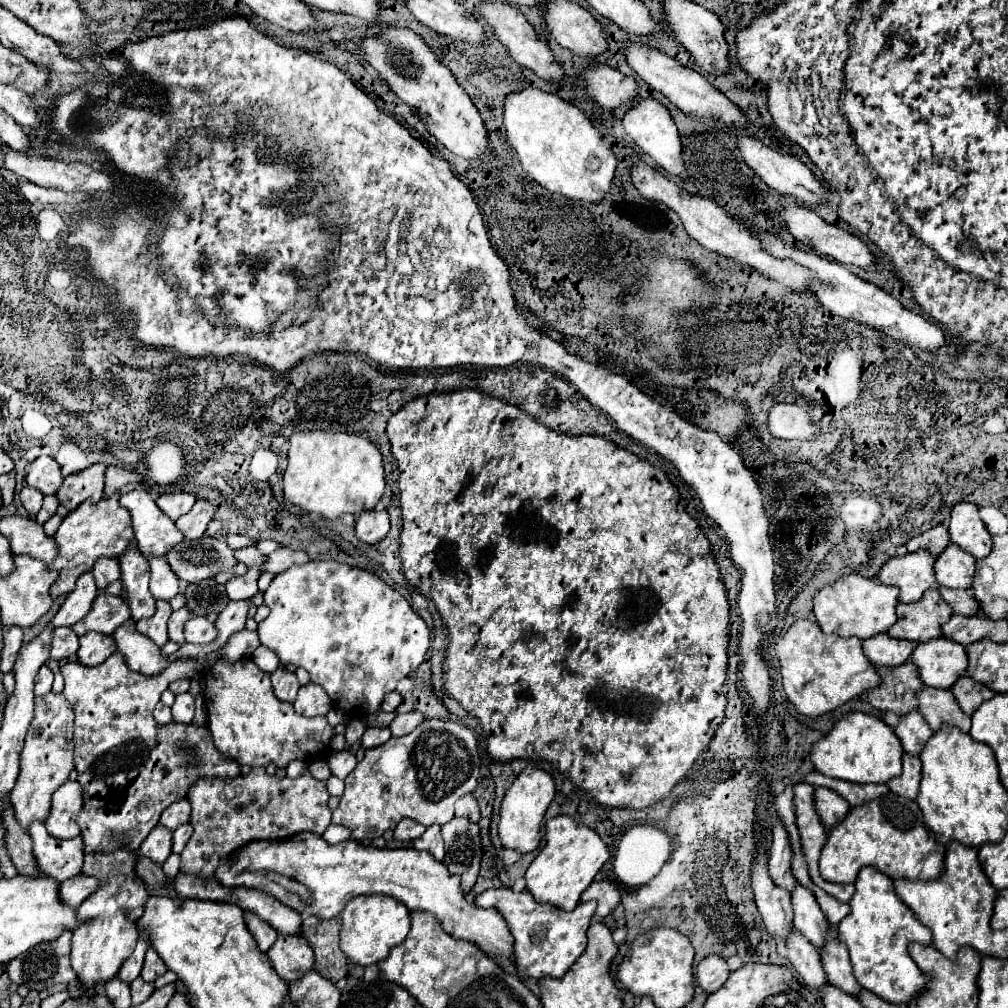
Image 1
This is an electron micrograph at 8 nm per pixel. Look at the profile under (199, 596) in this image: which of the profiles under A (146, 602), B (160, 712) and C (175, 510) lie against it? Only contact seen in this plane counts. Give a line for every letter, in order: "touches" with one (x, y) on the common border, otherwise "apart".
A: apart
B: apart
C: apart

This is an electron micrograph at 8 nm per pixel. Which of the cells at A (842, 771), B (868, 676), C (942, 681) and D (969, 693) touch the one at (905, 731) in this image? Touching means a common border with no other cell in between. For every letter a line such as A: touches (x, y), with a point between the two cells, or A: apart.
A: touches (899, 739)
B: apart
C: apart
D: apart

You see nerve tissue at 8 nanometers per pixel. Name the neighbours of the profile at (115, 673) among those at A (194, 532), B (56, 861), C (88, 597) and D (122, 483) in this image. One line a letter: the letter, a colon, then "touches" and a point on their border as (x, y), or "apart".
A: apart
B: touches (83, 843)
C: apart
D: apart

